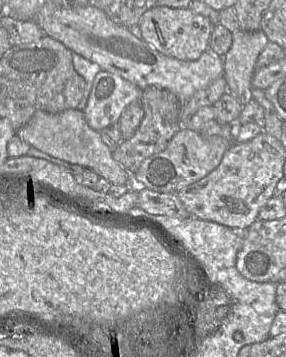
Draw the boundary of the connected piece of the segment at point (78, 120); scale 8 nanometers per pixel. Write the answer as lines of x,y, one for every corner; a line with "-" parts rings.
77,108
59,113
37,110
24,126
16,130
16,136
45,154
91,169
112,184
130,185
131,188
131,173
113,158
112,150
103,142
99,131
88,125
84,112

